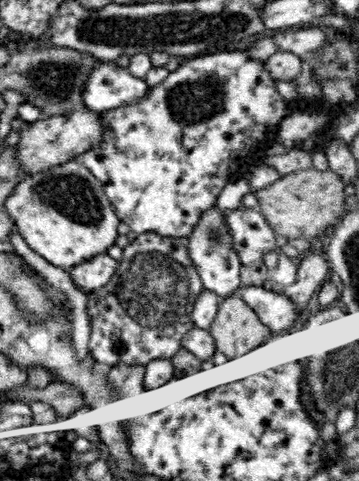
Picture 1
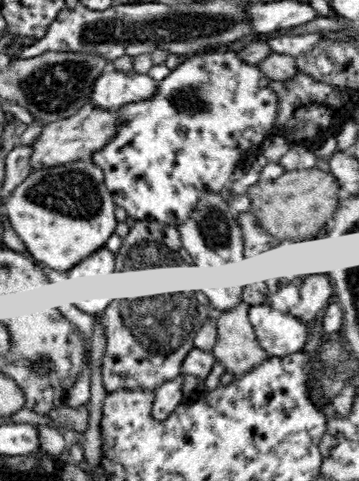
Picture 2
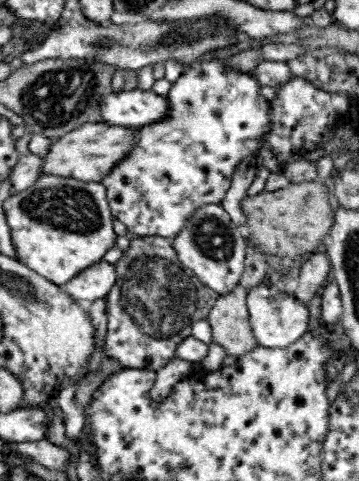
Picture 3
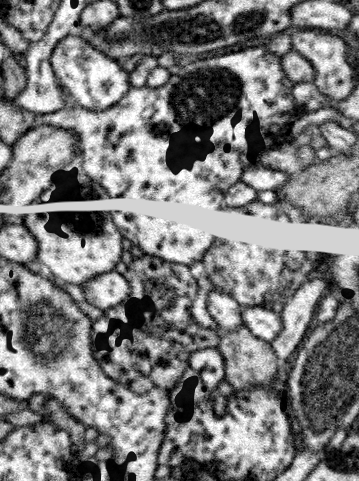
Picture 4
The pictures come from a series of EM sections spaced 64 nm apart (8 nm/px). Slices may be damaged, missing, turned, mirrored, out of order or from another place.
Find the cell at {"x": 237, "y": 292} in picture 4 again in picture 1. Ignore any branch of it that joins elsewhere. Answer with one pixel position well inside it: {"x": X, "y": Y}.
{"x": 253, "y": 237}

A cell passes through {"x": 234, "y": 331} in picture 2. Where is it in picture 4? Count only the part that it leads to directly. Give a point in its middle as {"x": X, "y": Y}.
{"x": 249, "y": 362}

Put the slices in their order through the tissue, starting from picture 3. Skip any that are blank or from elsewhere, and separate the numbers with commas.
3, 2, 1, 4

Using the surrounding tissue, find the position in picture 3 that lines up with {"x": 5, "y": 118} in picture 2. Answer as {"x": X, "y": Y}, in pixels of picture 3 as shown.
{"x": 6, "y": 128}

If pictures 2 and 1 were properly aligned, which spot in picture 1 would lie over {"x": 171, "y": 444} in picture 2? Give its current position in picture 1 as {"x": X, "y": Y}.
{"x": 170, "y": 430}

